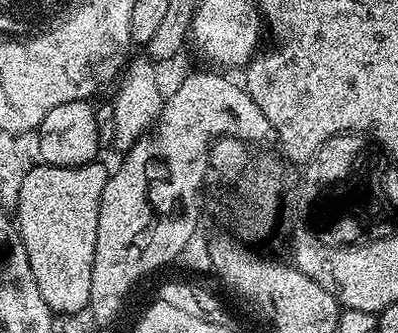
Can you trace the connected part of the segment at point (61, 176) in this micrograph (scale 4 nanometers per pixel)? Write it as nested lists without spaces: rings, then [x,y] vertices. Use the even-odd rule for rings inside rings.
[[[38,163],[26,172],[24,187],[20,187],[16,228],[22,236],[28,263],[36,279],[36,287],[40,287],[40,295],[44,295],[44,303],[48,303],[50,312],[55,315],[78,315],[81,314],[81,309],[83,312],[90,304],[98,208],[100,207],[100,195],[104,191],[104,183],[108,176],[108,169],[98,164],[56,167]]]

